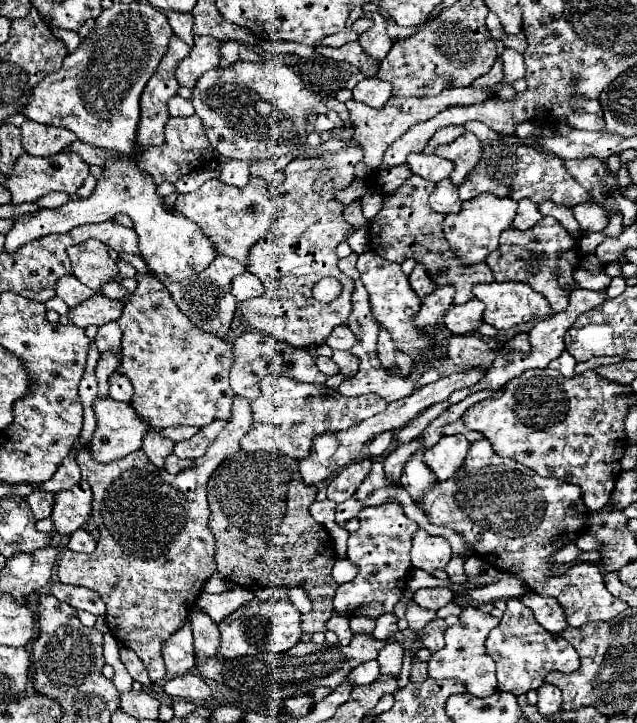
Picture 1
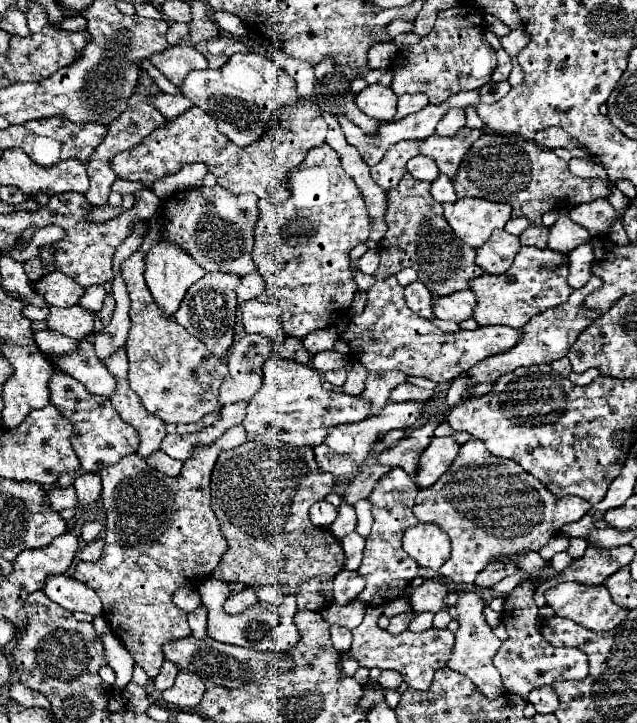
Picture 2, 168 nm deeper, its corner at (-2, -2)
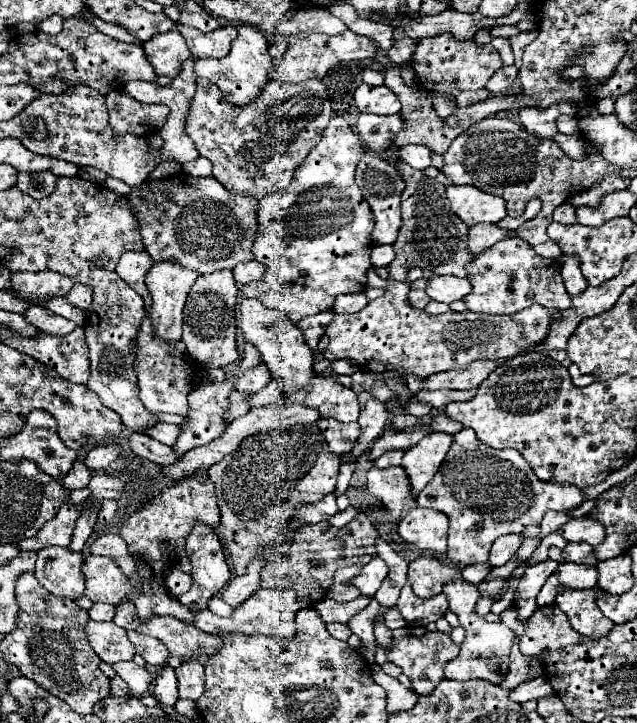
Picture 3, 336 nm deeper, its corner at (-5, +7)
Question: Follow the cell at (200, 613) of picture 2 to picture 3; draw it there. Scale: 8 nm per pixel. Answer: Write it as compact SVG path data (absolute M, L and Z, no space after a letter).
M196 523L192 533L188 535L186 539L186 555L192 563L192 579L194 579L194 585L192 589L180 597L180 601L184 601L192 611L202 611L208 607L206 601L210 601L214 595L218 595L222 591L222 587L230 581L230 567L226 563L226 557L224 557L224 549L220 545L220 539L218 535L202 525L202 523Z

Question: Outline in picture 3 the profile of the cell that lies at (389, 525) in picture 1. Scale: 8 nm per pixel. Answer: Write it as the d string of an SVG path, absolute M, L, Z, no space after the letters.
M400 465L386 469L372 467L368 471L366 487L368 493L382 503L382 507L392 515L396 523L400 521L402 515L406 515L416 507L410 479Z

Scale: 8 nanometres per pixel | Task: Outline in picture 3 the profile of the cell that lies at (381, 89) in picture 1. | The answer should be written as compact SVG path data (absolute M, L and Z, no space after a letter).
M360 83L360 87L354 93L354 103L362 113L394 115L400 111L398 97L394 97L394 91L390 91L386 85L370 87L366 83Z

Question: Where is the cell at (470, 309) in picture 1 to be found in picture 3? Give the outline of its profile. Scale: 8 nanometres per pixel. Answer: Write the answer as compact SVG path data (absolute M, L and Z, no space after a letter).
M432 275L428 279L426 293L430 299L440 301L440 303L454 303L458 299L464 299L470 295L470 281L468 279L458 279L454 275Z

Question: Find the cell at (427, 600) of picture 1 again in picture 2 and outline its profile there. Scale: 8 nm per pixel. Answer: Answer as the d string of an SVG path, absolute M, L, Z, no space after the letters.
M425 580L419 588L413 590L411 594L411 606L417 614L421 612L439 612L439 610L447 610L443 600L447 596L447 586L445 584L439 584L435 580Z

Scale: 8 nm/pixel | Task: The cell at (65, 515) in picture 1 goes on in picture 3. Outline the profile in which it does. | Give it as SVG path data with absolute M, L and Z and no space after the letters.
M102 443L98 447L94 447L92 451L88 451L84 463L92 473L104 471L120 453L120 443Z

